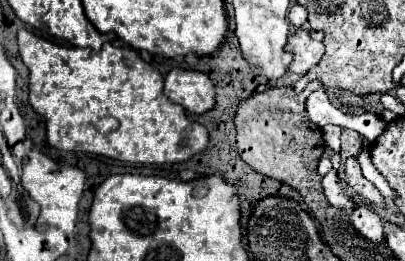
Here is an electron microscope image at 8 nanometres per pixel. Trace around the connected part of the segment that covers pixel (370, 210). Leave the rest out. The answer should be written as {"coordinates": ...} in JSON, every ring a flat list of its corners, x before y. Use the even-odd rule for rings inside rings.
{"coordinates":[[355,204,353,212,351,212,351,220,353,220,353,226,357,228,357,232,361,232,361,236,365,236,367,240,377,242,377,240,385,238,383,222,371,204]]}

